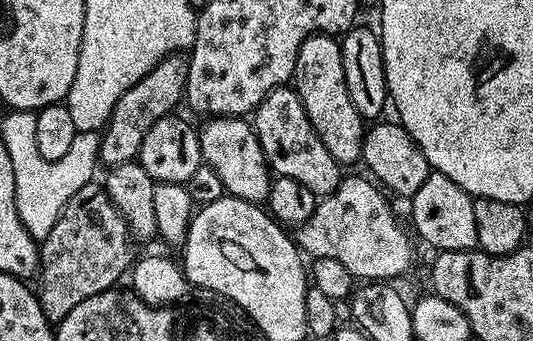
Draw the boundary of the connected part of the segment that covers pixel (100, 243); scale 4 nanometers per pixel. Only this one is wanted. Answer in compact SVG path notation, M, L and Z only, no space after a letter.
M92 180L84 184L65 204L53 232L42 239L39 247L39 268L37 293L47 321L57 324L81 300L97 296L103 290L112 289L119 277L132 269L131 242L133 235L127 228L127 221L113 204L106 189Z

